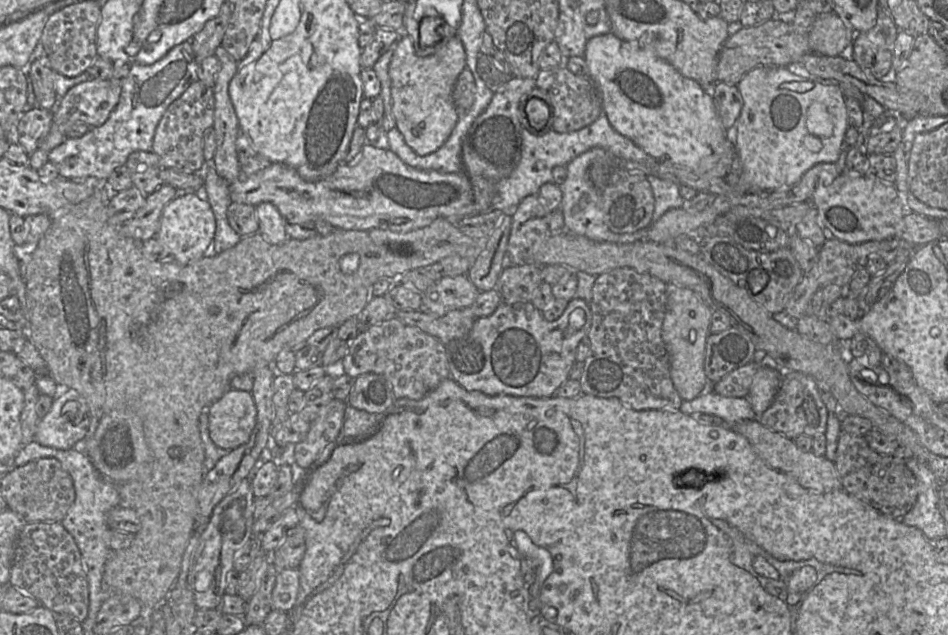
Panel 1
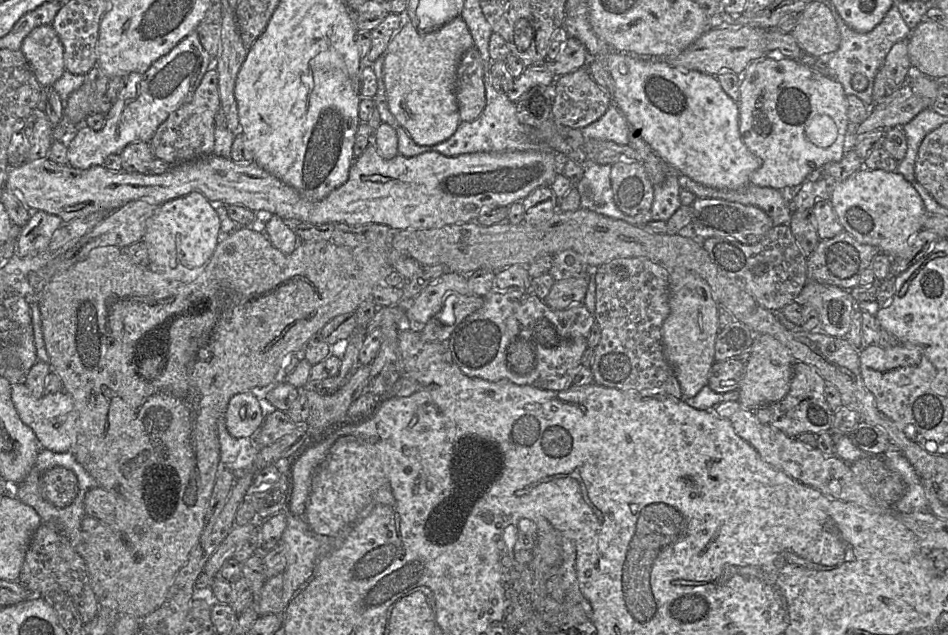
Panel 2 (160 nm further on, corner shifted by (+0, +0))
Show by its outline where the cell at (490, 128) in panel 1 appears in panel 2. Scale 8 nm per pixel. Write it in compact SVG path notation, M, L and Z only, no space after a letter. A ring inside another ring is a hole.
M545 59L543 62L528 66L514 80L513 88L506 94L508 99L517 103L522 95L536 86L552 86L556 81L554 61Z

